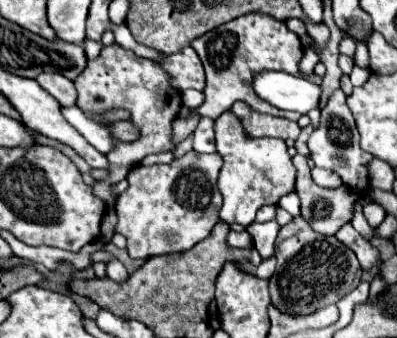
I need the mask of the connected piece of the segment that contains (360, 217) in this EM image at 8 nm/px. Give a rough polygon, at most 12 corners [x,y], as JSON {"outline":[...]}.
{"outline":[[355,204],[350,223],[366,240],[374,229],[365,219],[362,206]]}

